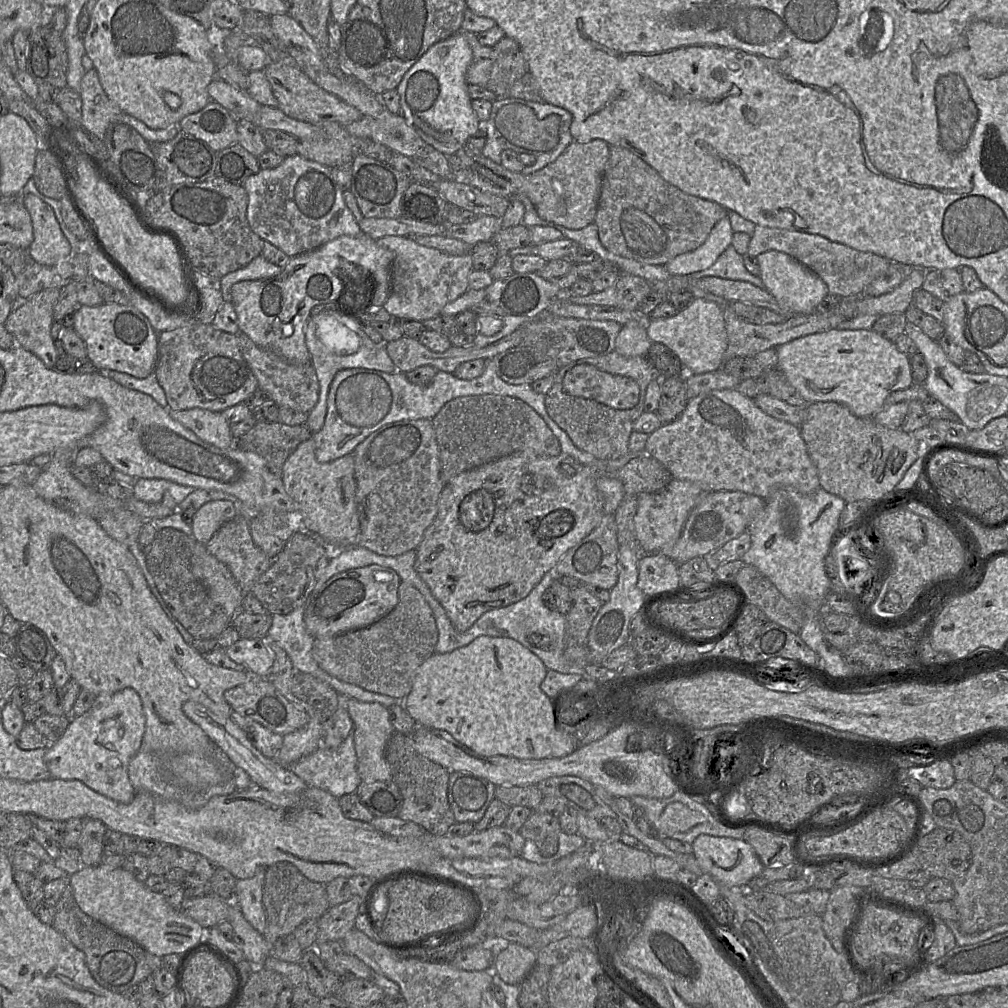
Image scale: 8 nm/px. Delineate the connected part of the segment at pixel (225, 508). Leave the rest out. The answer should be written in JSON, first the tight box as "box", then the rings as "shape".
{"box":[192,500,237,545],"shape":[[[211,500],[203,504],[193,518],[192,536],[197,542],[205,545],[216,531],[237,515],[233,502],[230,500]]]}

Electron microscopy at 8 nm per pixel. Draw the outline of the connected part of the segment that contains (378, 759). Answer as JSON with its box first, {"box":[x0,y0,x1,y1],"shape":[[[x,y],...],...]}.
{"box":[339,694,396,782],"shape":[[[339,694],[339,707],[345,706],[354,723],[354,744],[357,756],[357,772],[363,782],[392,781],[386,760],[386,748],[396,732],[390,722],[388,708],[377,702],[362,702]]]}

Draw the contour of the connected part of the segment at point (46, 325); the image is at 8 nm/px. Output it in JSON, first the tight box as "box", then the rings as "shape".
{"box":[5,288,61,368],"shape":[[[47,288],[26,300],[20,300],[19,306],[14,308],[5,321],[5,329],[13,336],[16,344],[36,355],[48,368],[55,368],[58,354],[51,336],[51,326],[54,322],[53,309],[58,300],[61,289]]]}

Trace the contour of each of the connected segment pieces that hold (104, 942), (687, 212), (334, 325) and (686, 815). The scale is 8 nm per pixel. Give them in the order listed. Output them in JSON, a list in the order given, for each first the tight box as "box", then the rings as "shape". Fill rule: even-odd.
[{"box":[52,885,162,993],"shape":[[[69,885],[55,906],[52,926],[85,954],[86,964],[93,978],[113,992],[125,993],[162,967],[162,957],[148,952],[130,938],[116,933],[83,912]]]},{"box":[594,146,727,265],"shape":[[[610,146],[610,156],[602,177],[594,223],[601,244],[610,252],[643,264],[665,265],[676,256],[693,251],[708,237],[727,210],[718,203],[689,195],[665,181],[642,158],[626,148]]]},{"box":[306,306,397,433],"shape":[[[334,306],[319,310],[309,320],[306,327],[306,346],[310,354],[319,381],[319,399],[315,407],[309,412],[306,426],[316,433],[322,429],[327,414],[327,400],[329,389],[335,375],[341,370],[349,368],[366,368],[385,373],[397,371],[395,364],[389,357],[384,344],[373,342],[361,328],[354,328],[346,321],[339,319]]]},{"box":[657,802,704,838],"shape":[[[681,802],[666,806],[657,821],[657,836],[670,838],[674,833],[685,832],[704,822],[704,816]]]}]

